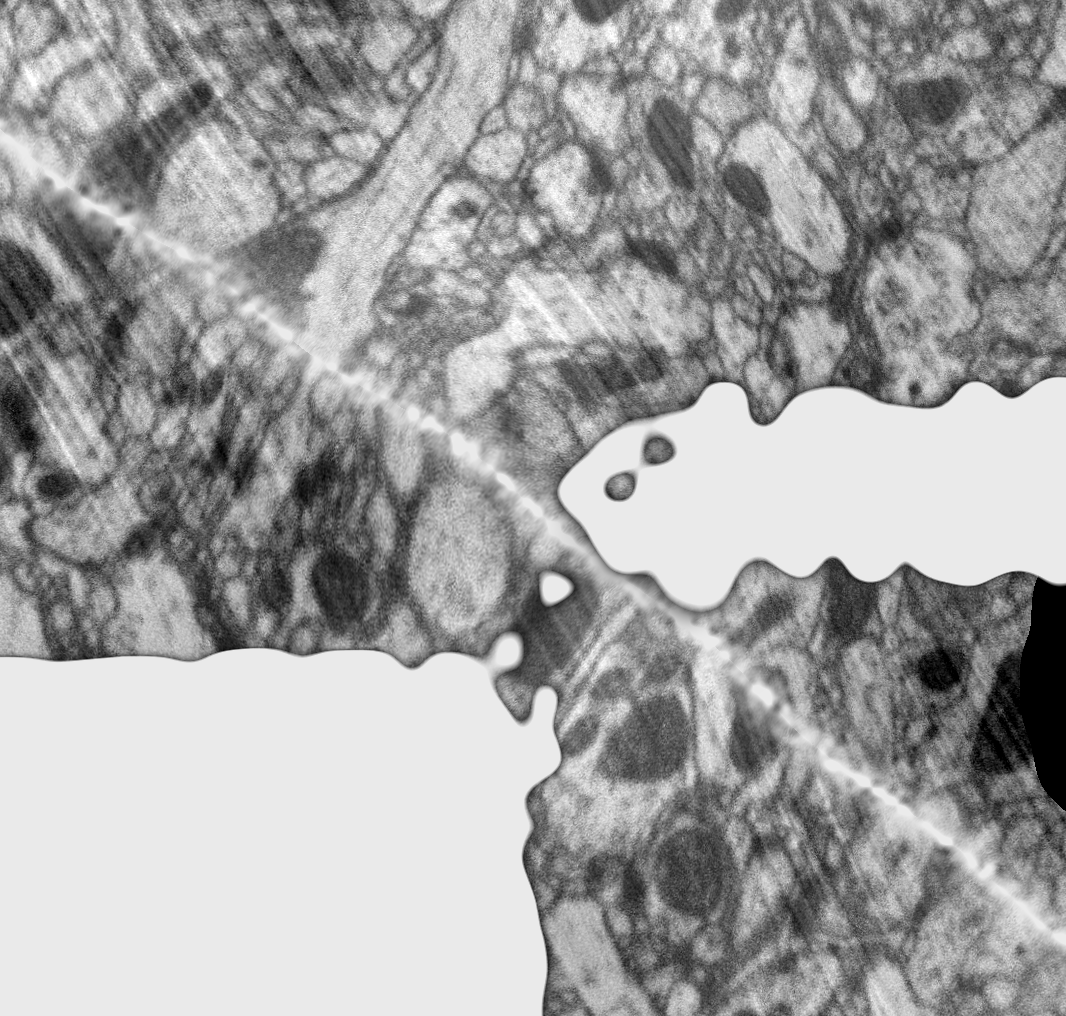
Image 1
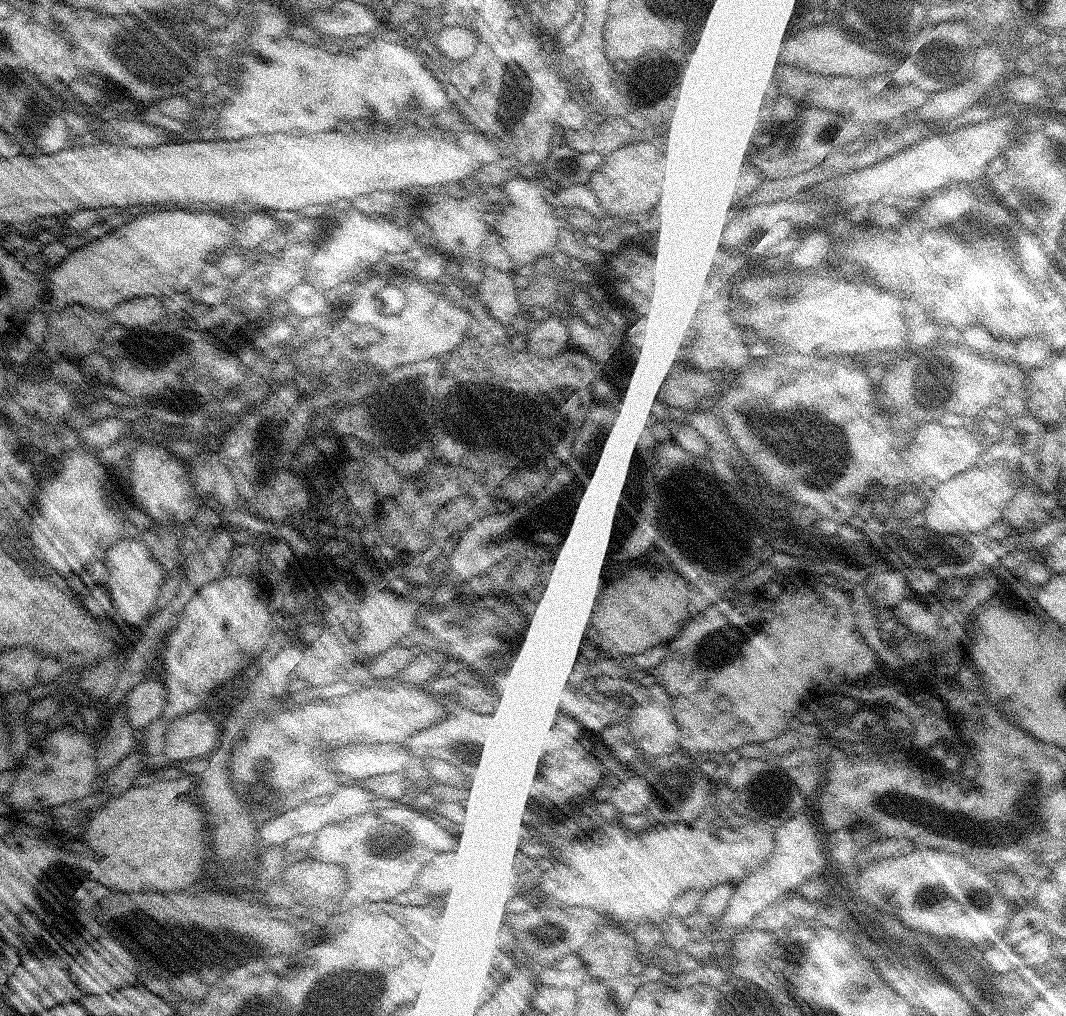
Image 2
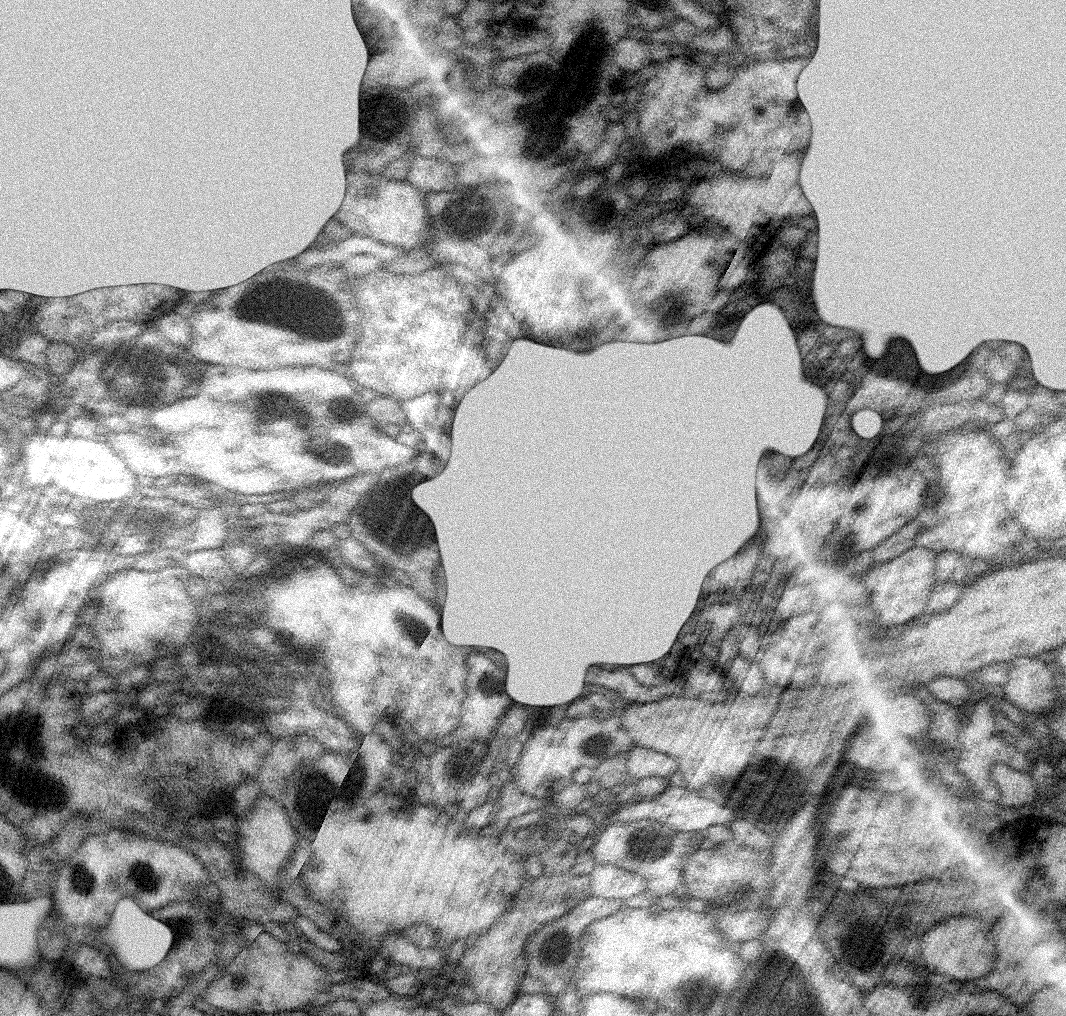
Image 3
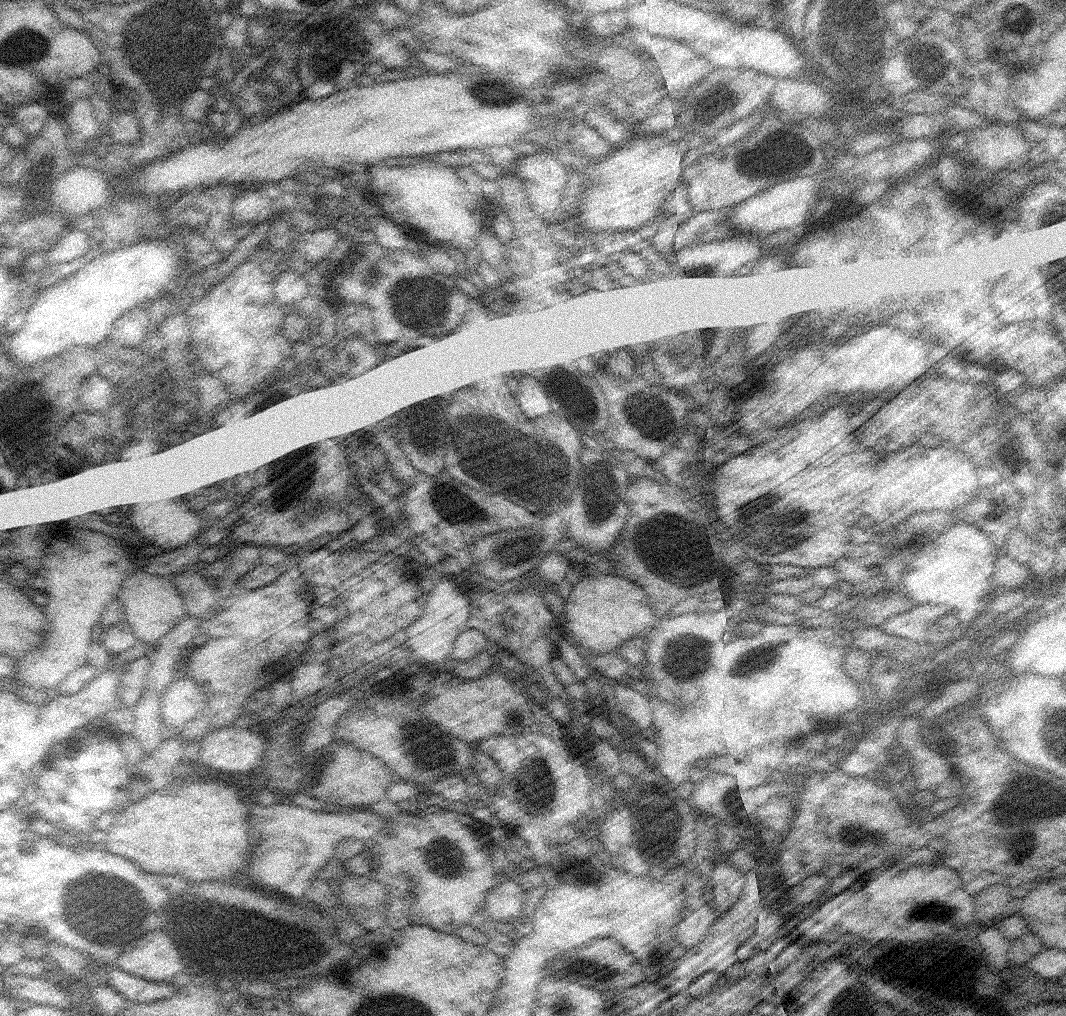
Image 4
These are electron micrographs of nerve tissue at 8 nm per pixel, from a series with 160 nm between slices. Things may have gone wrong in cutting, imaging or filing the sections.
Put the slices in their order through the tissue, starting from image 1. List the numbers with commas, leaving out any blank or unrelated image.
1, 3, 2, 4

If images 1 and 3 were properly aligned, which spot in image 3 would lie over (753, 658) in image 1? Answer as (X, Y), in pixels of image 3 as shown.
(371, 330)

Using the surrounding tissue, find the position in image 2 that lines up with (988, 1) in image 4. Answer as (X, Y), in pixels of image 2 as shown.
(1011, 0)

